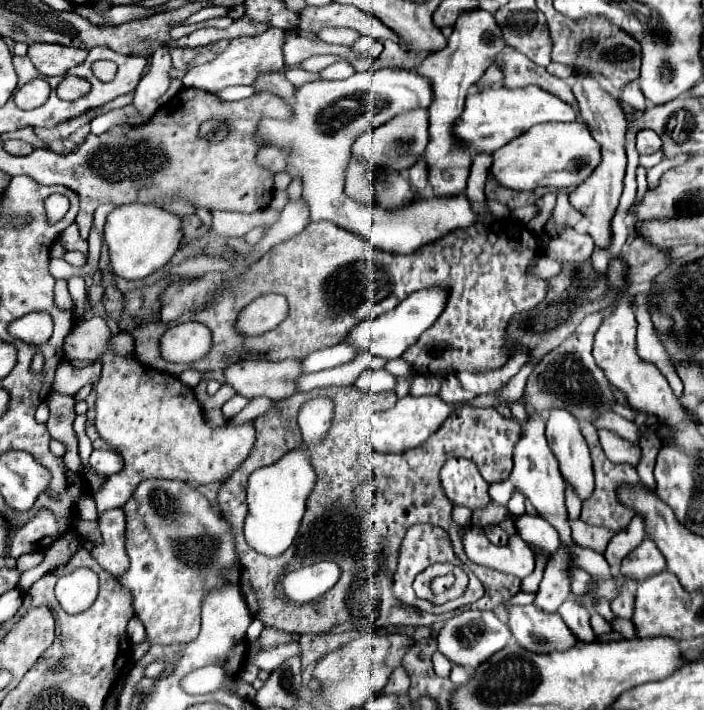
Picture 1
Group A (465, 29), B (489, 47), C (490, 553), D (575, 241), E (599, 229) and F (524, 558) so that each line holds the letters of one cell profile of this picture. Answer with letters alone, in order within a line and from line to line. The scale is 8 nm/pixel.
A B
C F
D
E

